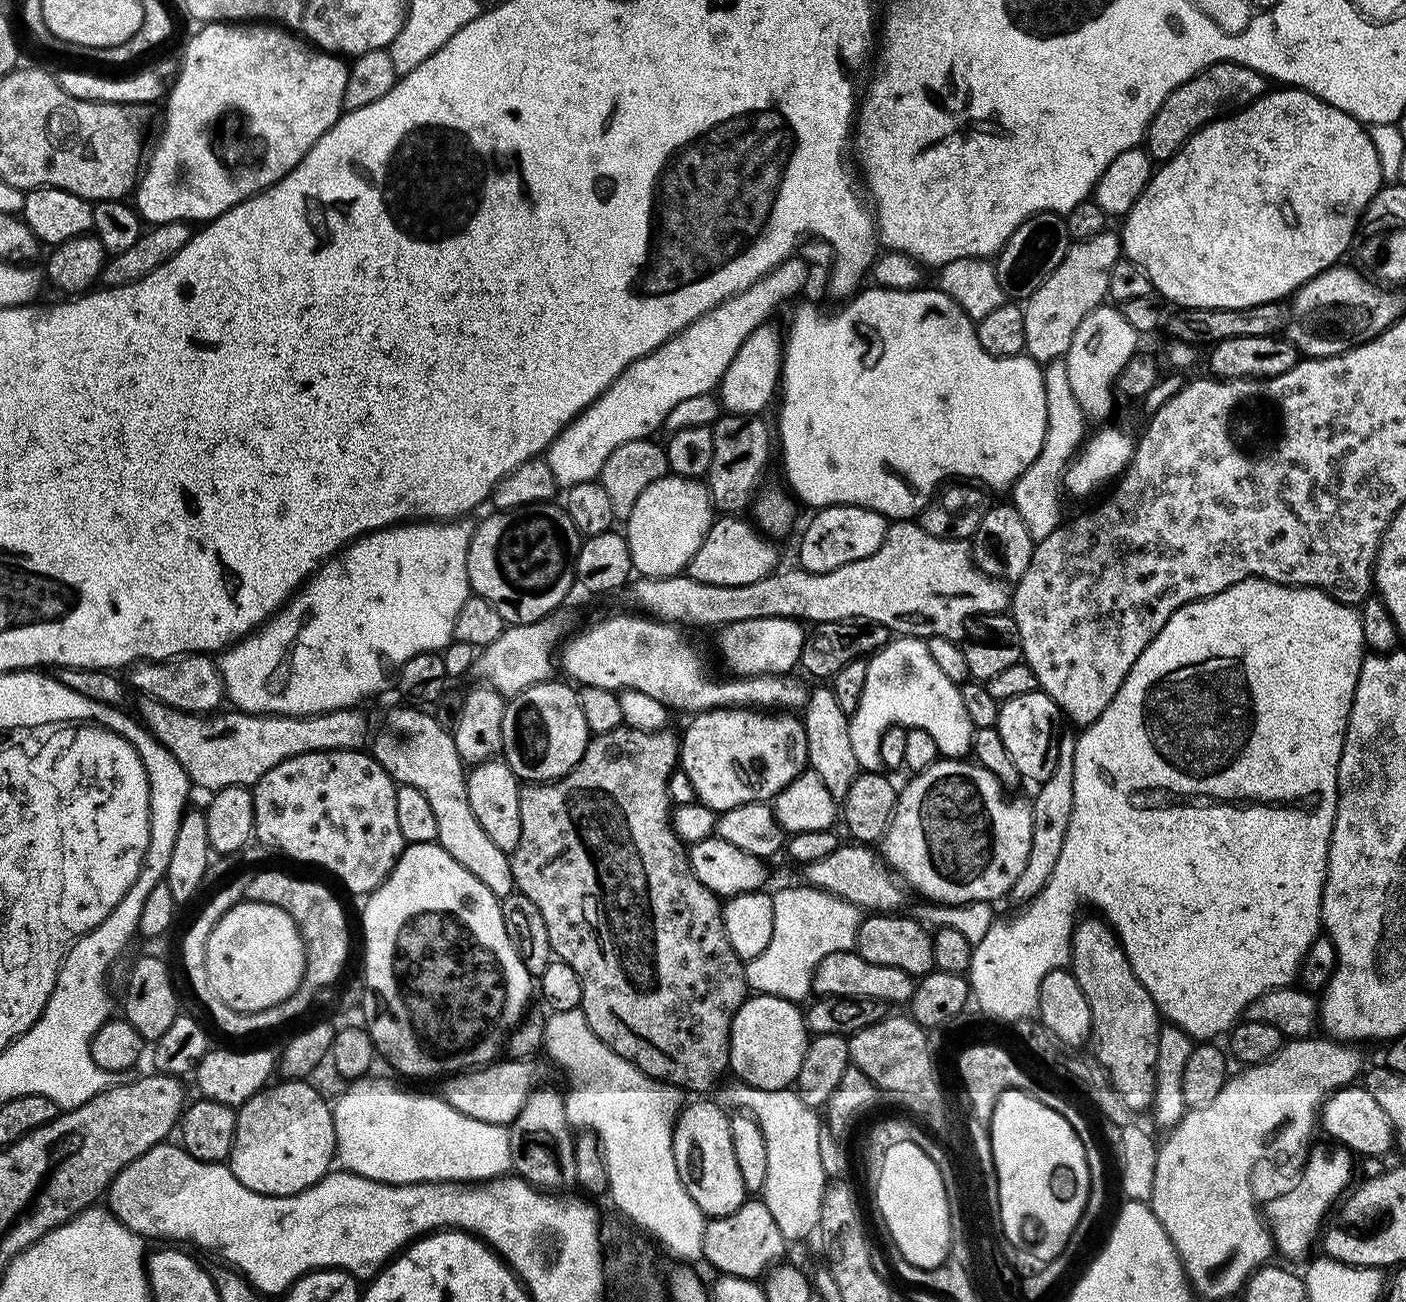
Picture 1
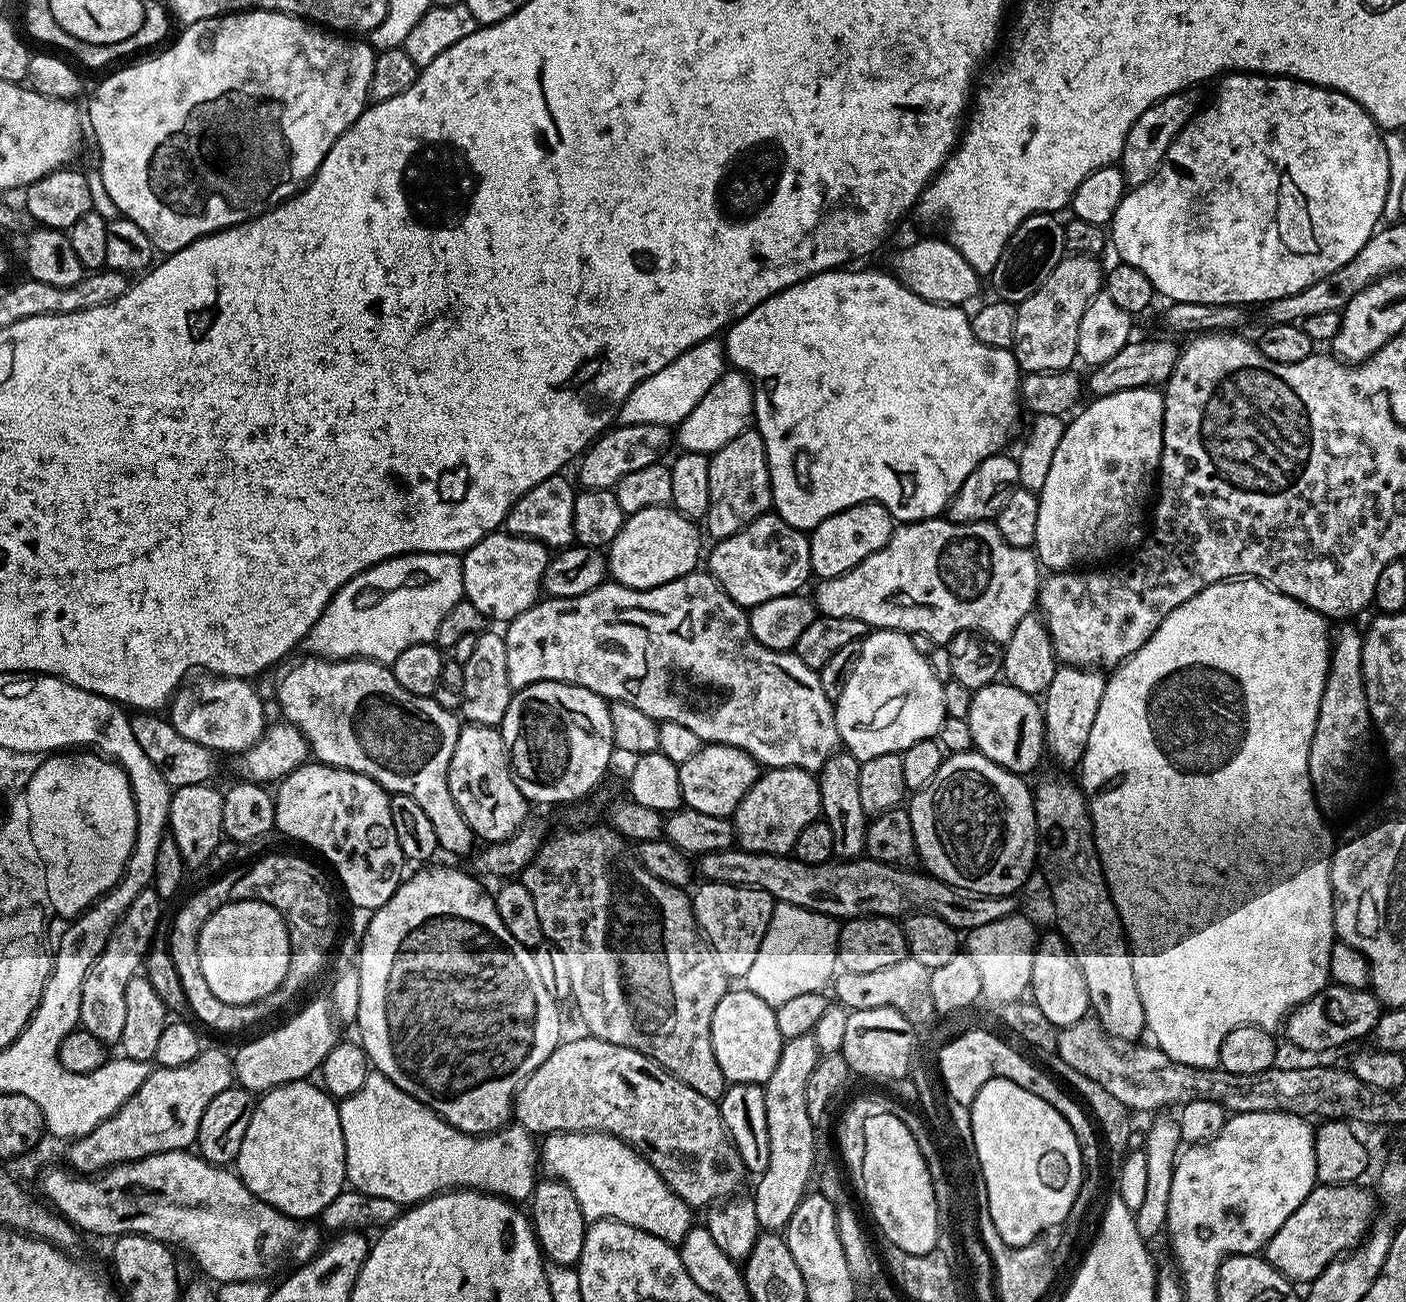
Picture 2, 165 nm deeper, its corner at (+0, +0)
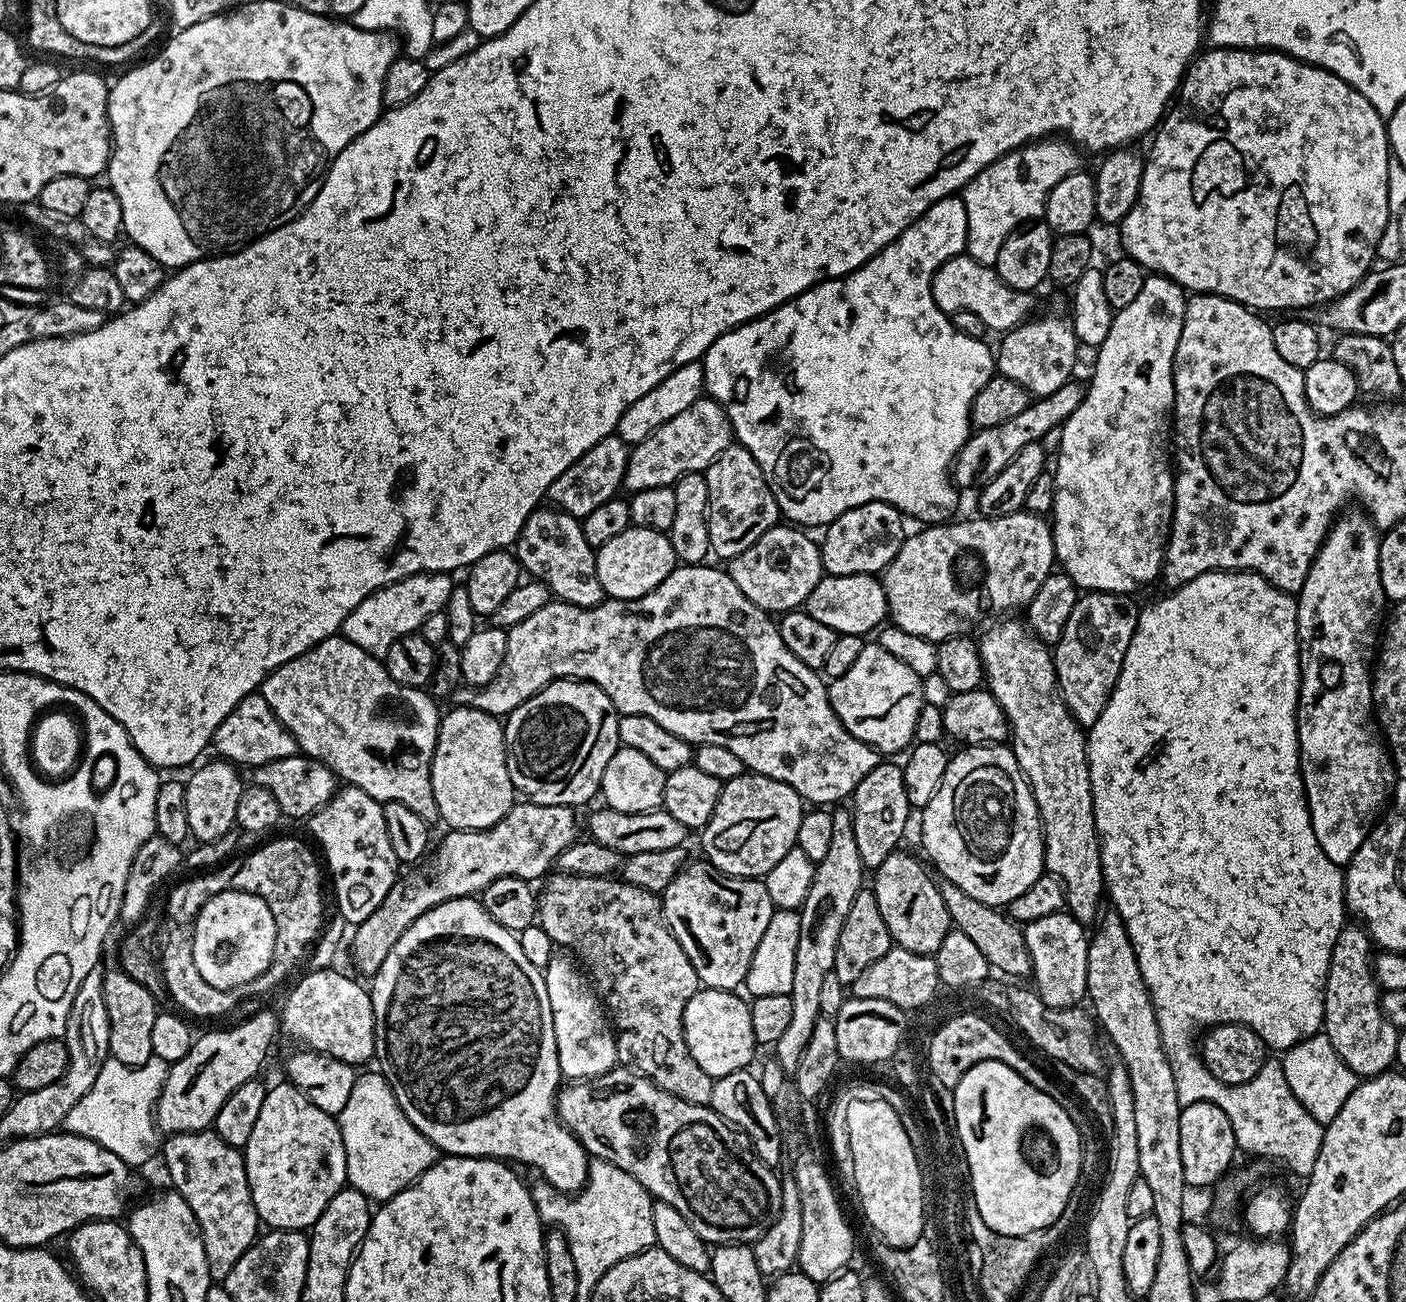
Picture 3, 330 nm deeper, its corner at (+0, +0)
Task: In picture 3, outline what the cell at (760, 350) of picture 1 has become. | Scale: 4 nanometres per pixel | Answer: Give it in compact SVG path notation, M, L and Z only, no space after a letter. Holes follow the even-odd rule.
M701 398L696 400L682 414L674 414L670 422L662 422L658 430L649 434L641 444L635 445L626 456L623 487L629 493L667 488L676 483L682 474L703 472L734 442L732 424L728 421L724 407L717 400Z

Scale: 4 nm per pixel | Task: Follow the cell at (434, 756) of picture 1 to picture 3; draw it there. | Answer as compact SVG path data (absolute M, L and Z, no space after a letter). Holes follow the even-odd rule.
M337 634L269 672L258 692L266 698L270 710L296 740L297 749L303 755L321 760L341 781L366 790L370 798L384 804L402 802L402 806L410 806L410 810L430 826L440 820L434 790L430 786L430 766L442 712L436 709L425 689L407 688L394 682L373 653L359 648L347 635Z

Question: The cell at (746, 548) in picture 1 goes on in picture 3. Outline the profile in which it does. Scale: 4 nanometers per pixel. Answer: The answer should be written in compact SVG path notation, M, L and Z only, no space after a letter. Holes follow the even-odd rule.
M777 522L770 530L766 530L766 534L762 534L762 538L758 538L758 542L754 542L754 546L747 547L742 550L742 554L727 561L726 571L730 578L734 578L734 586L738 586L738 590L742 590L742 594L746 594L746 598L750 598L750 602L754 602L754 606L758 606L763 612L783 614L799 609L810 598L810 590L814 590L821 576L825 575L820 545L804 532L807 531L791 523Z

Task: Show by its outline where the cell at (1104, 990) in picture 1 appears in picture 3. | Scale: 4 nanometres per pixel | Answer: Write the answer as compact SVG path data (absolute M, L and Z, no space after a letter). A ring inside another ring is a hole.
M1016 618L997 619L1000 620L997 624L990 625L981 636L978 636L980 657L984 663L986 688L987 691L992 693L992 697L998 702L998 706L1002 706L1004 716L1008 719L1011 750L1013 754L1015 754L1018 766L1024 772L1025 778L1028 779L1029 786L1032 787L1032 797L1036 803L1037 810L1040 811L1040 826L1044 833L1044 867L1051 875L1057 876L1057 878L1064 883L1064 902L1067 912L1080 924L1092 926L1097 923L1098 917L1101 915L1102 907L1100 908L1100 899L1105 899L1106 885L1104 882L1104 867L1100 861L1100 838L1096 834L1096 819L1094 818L1094 806L1092 805L1092 787L1090 786L1090 770L1088 769L1088 742L1086 732L1085 729L1080 727L1080 723L1070 714L1070 710L1064 701L1064 696L1060 692L1060 683L1056 677L1056 662L1049 645L1040 641L1023 619L1012 619Z

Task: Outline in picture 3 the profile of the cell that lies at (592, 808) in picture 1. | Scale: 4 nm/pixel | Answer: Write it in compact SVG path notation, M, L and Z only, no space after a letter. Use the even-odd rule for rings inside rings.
M549 875L543 881L544 889L539 889L538 923L546 934L550 934L557 949L567 950L586 969L586 975L614 1025L617 1061L686 1102L711 1105L714 1077L694 1062L684 1037L686 1002L694 998L702 985L694 966L690 966L690 958L686 958L686 950L678 946L678 938L674 938L664 921L664 909L657 893L626 884L620 878L555 875Z

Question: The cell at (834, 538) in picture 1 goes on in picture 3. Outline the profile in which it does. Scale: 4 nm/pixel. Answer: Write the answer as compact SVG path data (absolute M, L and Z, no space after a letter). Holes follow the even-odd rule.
M875 500L869 504L858 506L854 510L846 510L846 514L842 514L823 529L824 540L821 539L819 545L825 573L829 576L853 576L854 574L870 576L883 573L884 567L891 562L894 554L898 554L902 542L906 539L904 523L906 523L906 520L901 512L886 502Z

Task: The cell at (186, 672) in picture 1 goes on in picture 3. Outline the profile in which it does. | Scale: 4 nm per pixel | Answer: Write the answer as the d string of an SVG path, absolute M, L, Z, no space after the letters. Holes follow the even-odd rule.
M259 694L245 696L242 702L238 702L236 709L224 719L216 733L212 735L211 747L214 752L216 748L217 757L236 766L274 762L278 758L290 758L298 752L296 740L272 713L266 698Z

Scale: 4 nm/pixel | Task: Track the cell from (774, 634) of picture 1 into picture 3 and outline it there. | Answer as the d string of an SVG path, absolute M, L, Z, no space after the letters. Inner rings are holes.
M825 574L821 576L818 586L814 586L814 590L810 590L810 598L802 605L802 608L803 611L810 614L810 618L830 626L830 630L834 630L842 636L854 634L855 636L867 637L868 632L875 633L885 623L888 616L888 603L883 583L875 575L867 576L866 574L854 574L853 576L829 576Z

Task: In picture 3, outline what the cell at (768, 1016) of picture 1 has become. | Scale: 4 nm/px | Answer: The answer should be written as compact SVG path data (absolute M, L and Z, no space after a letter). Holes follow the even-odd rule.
M701 987L700 991L686 1002L684 1011L684 1037L686 1046L706 1070L714 1078L745 1071L752 1060L752 1055L758 1051L758 1045L754 1038L754 1026L750 1023L749 1001L743 995L735 991L723 992L717 988Z

